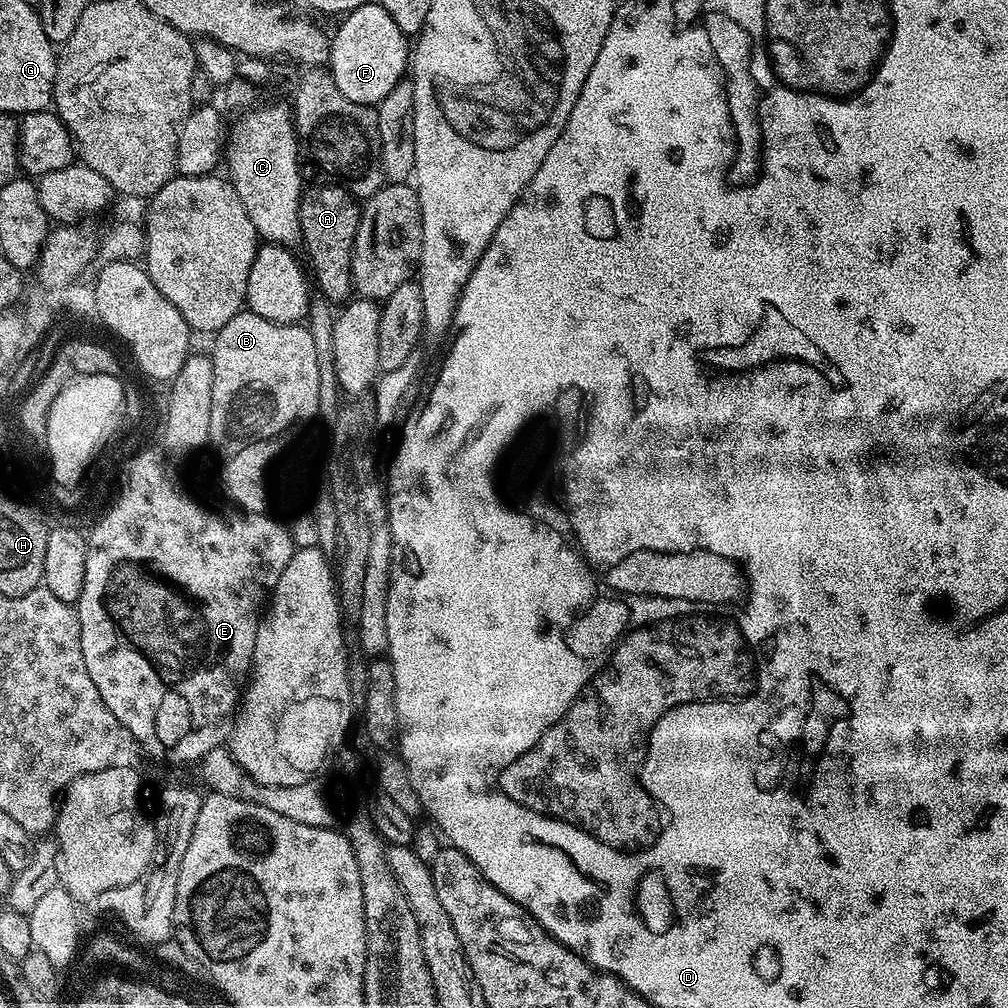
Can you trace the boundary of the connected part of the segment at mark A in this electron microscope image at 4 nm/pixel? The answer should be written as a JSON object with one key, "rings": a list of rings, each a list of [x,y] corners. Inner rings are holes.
{"rings":[[[331,182],[321,183],[321,188],[307,189],[300,197],[300,235],[308,247],[308,260],[312,263],[314,284],[320,287],[319,295],[329,302],[344,302],[353,291],[351,256],[359,224],[361,205],[347,188]]]}

